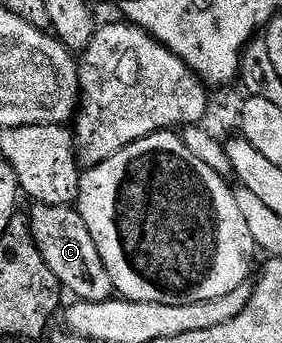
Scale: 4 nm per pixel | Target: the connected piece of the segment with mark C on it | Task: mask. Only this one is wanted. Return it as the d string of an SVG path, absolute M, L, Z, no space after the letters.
M39 205L32 206L31 215L28 214L27 224L29 232L33 234L33 241L39 247L47 267L59 279L62 290L69 289L78 301L99 303L110 300L115 290L113 280L91 239L91 231L87 231L87 223L83 223L80 213L72 206Z

